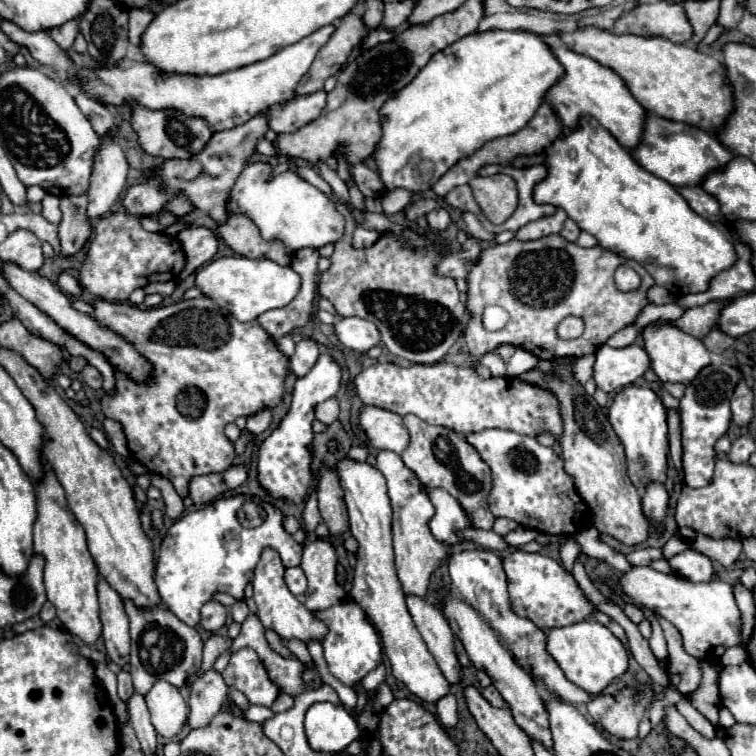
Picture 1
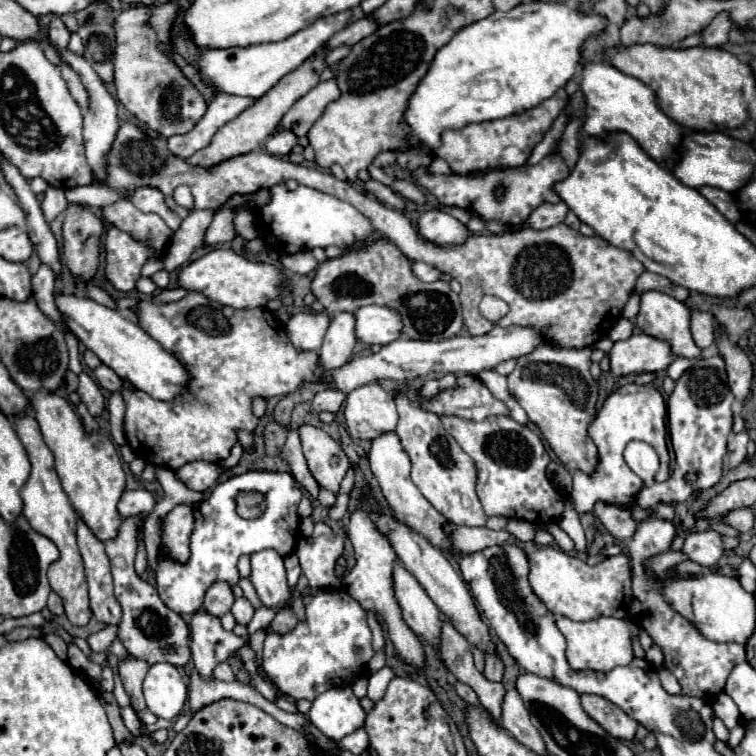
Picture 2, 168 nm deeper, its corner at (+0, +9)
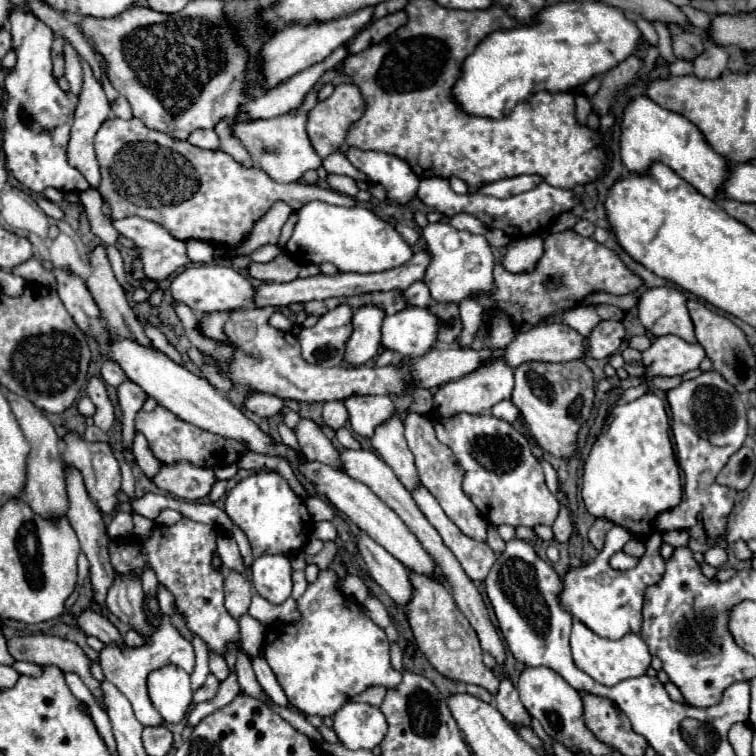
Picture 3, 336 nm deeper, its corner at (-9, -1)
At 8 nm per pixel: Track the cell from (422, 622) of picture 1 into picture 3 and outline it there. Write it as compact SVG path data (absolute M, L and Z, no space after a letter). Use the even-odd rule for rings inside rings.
M365 532L357 534L357 548L367 564L371 578L401 606L409 600L409 570L389 554L381 544L377 544Z

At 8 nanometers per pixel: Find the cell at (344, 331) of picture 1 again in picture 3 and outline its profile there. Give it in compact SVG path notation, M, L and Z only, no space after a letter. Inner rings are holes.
M405 308L383 320L381 344L401 356L419 358L435 348L439 320L429 308Z

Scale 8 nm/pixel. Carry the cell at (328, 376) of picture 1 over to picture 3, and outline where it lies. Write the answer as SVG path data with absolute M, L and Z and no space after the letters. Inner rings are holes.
M365 304L353 314L353 336L349 338L349 364L365 364L371 360L381 344L381 322L385 310L381 306Z

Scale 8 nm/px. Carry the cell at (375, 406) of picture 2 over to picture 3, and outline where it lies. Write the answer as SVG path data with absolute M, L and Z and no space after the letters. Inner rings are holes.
M349 396L343 400L349 422L355 434L371 438L377 424L383 424L393 414L391 396Z

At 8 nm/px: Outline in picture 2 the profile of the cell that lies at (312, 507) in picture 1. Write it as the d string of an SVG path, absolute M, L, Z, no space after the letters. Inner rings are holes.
M290 430L288 438L286 438L286 444L284 444L284 454L290 462L290 468L292 468L292 474L296 478L296 482L300 482L310 494L312 498L318 498L318 492L320 492L320 486L318 482L314 480L314 476L310 474L308 466L306 466L306 458L302 454L302 448L300 448L300 438L296 432Z

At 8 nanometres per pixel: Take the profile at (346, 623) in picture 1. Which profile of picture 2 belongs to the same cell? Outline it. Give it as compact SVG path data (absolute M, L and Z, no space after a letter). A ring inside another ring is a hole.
M326 590L312 598L306 606L306 622L298 622L290 634L266 634L262 668L280 692L314 700L322 694L322 678L348 678L364 670L372 656L372 632L362 606L356 600L342 600L338 590Z

